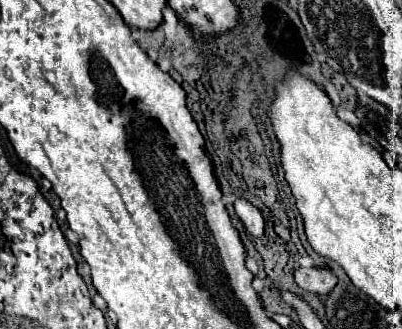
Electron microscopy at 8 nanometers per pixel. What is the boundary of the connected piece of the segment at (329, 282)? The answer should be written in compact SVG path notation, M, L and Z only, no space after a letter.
M298 268L294 272L296 284L314 294L328 294L336 286L336 276L326 268Z

